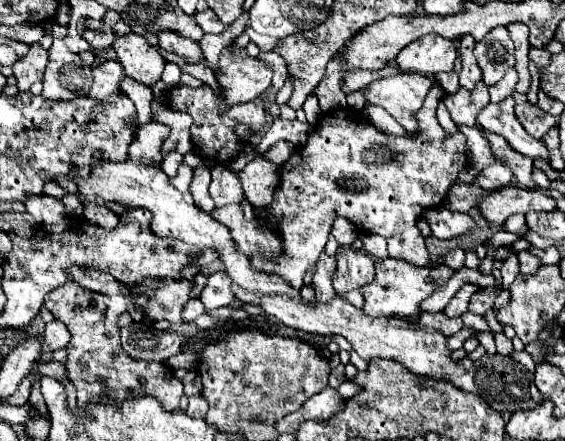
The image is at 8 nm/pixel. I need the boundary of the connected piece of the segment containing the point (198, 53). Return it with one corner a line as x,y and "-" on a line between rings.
160,33
160,47
166,49
168,53
174,53
182,59
194,59
194,61
204,61
204,53
196,41
188,41
186,37
180,37
178,33

